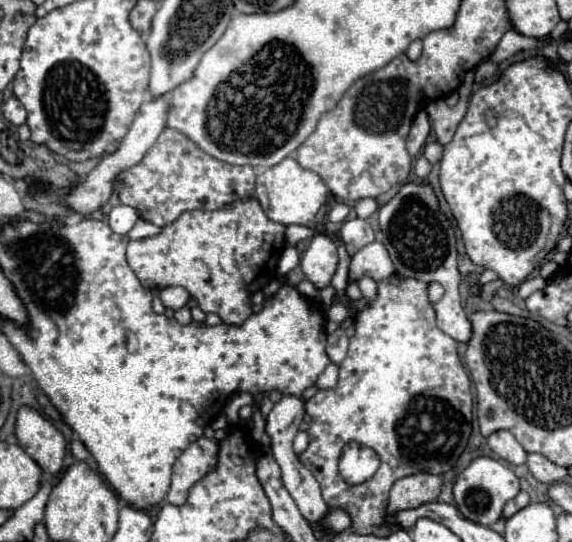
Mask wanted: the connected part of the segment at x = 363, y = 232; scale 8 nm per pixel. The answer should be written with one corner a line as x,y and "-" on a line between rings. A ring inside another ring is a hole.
350,219
342,225
342,231
340,231
340,237
346,245
346,251
348,255
352,257
356,251
360,251
364,245
372,243
374,241
374,231
372,227
368,225
368,221
364,219

